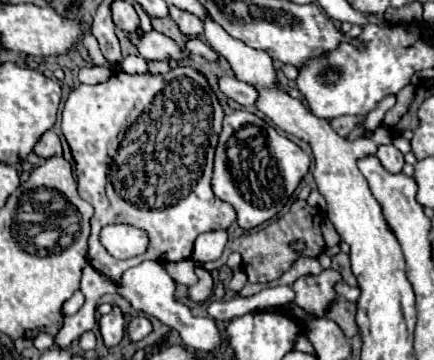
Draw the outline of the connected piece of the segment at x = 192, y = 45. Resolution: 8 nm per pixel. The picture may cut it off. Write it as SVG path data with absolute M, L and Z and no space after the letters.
M188 38L188 40L186 40L186 50L188 50L190 54L198 54L198 56L210 60L210 62L218 62L218 60L220 60L218 54L216 54L206 42L202 42L200 38Z

